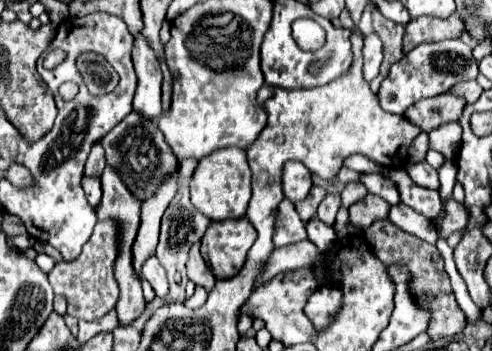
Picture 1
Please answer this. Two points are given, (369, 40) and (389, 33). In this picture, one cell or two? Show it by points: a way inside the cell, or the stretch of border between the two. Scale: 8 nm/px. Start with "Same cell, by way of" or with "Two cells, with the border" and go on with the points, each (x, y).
Two cells, with the border (370, 84), (379, 75), (379, 68), (383, 61), (383, 53), (380, 38), (373, 32)

